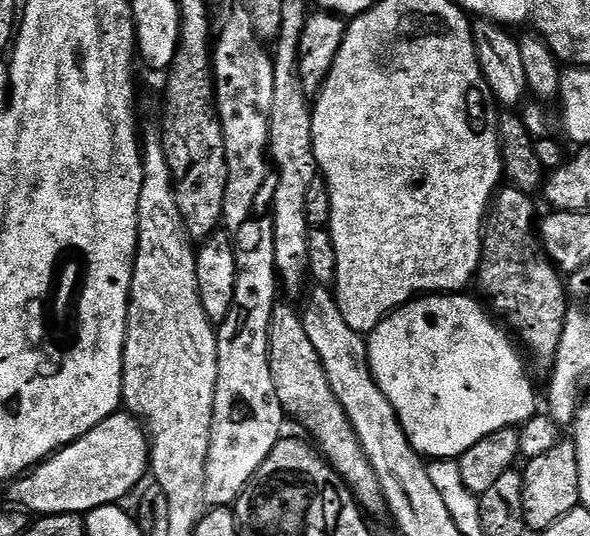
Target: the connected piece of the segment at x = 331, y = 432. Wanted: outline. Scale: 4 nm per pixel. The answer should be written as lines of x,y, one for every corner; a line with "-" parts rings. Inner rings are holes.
284,303
277,304
272,312
270,355
278,399
285,414
291,420
293,417
312,435
311,440
318,446
324,460
344,481
365,514
380,512
383,514
386,506
378,475
370,459
366,459
366,451
362,451
362,443
342,403
338,403
338,395
334,395
330,387
330,379
326,379
322,359
318,359
318,351
314,351
314,343
310,343
310,335
306,335
303,316
297,310
295,313

